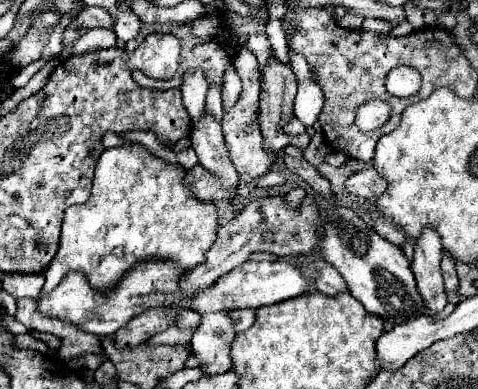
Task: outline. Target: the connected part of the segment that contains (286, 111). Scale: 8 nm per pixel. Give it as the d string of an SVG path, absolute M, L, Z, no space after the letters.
M272 58L270 66L266 68L264 72L264 88L262 88L262 94L260 94L260 130L262 130L262 136L264 136L264 148L268 152L280 152L284 146L292 144L292 142L304 142L304 148L308 146L310 142L310 136L308 134L302 134L302 136L296 136L296 138L290 138L282 132L282 124L284 120L292 118L292 104L294 104L294 96L296 96L296 76L294 72L280 64L276 58Z

